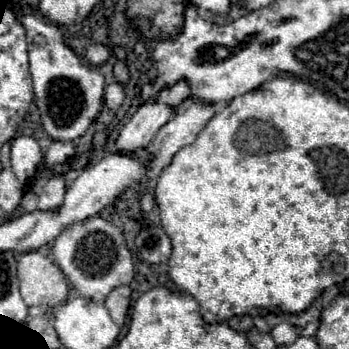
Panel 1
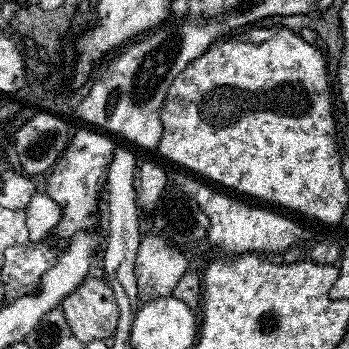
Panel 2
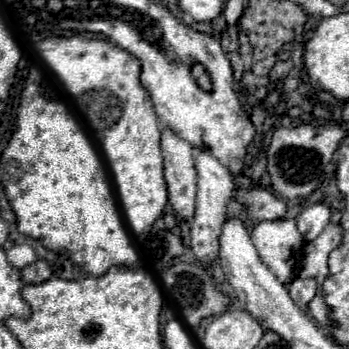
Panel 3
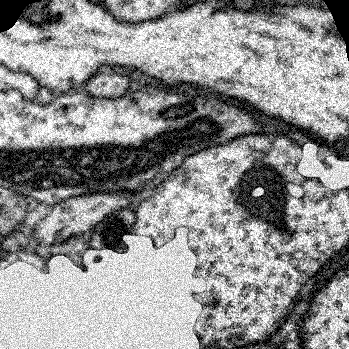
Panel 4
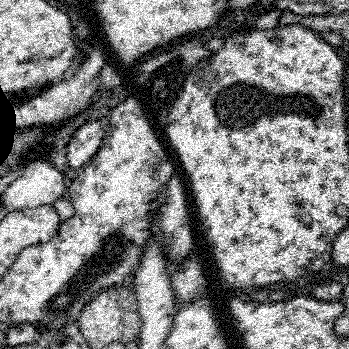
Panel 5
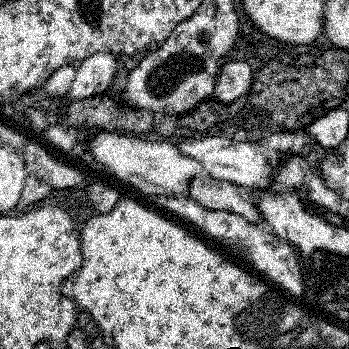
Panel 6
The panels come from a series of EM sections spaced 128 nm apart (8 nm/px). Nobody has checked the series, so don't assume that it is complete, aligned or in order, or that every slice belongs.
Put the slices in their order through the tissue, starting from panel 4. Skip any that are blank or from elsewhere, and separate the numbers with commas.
4, 5, 2, 3, 1, 6

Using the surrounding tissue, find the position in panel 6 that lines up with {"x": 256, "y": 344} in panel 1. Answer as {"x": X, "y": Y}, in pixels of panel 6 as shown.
{"x": 74, "y": 340}

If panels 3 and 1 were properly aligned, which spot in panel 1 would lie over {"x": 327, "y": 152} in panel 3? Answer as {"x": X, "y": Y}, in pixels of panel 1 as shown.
{"x": 43, "y": 79}

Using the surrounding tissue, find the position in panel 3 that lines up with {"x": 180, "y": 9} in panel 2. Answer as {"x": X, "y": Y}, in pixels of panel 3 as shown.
{"x": 146, "y": 2}

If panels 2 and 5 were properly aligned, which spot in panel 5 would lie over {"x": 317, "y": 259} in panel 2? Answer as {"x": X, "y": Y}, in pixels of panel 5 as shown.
{"x": 319, "y": 298}

